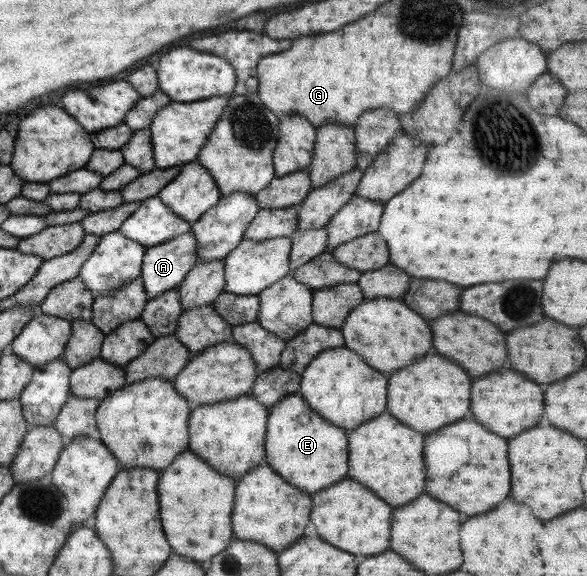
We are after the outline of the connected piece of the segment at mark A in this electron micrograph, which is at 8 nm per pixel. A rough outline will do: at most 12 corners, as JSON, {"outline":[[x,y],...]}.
{"outline":[[191,229],[145,248],[148,299],[180,286],[197,263]]}

